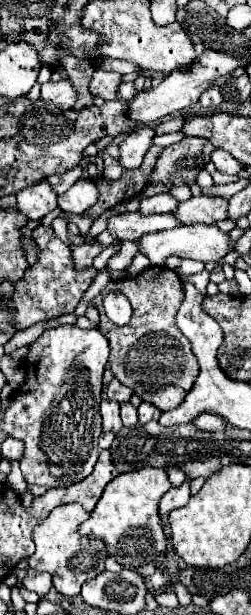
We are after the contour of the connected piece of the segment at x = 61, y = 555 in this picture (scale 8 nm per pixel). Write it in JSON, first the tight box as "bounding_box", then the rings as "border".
{"bounding_box":[27,503,107,595],"border":[[[67,503],[61,505],[57,509],[53,509],[49,513],[49,517],[37,525],[33,529],[33,541],[35,541],[35,553],[31,555],[31,559],[27,559],[29,569],[41,573],[49,573],[53,577],[53,587],[67,595],[79,595],[81,593],[81,585],[85,581],[89,581],[91,577],[103,573],[103,563],[107,559],[107,551],[103,541],[95,539],[95,537],[81,537],[77,533],[77,527],[81,521],[85,521],[89,517],[89,513],[79,505],[79,503]]]}

